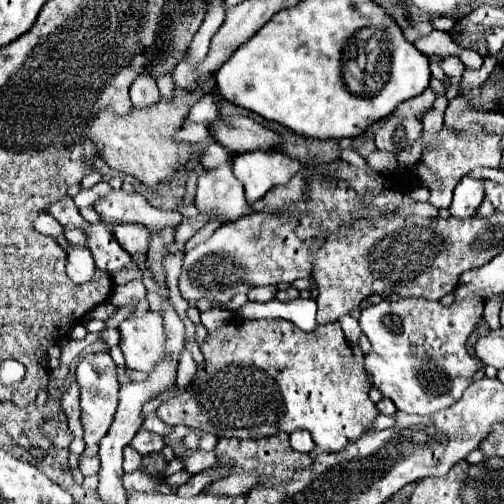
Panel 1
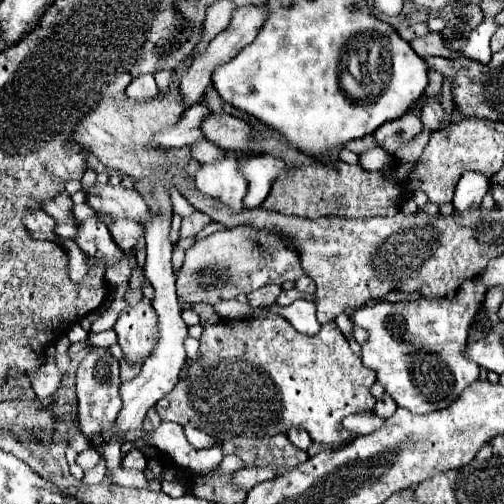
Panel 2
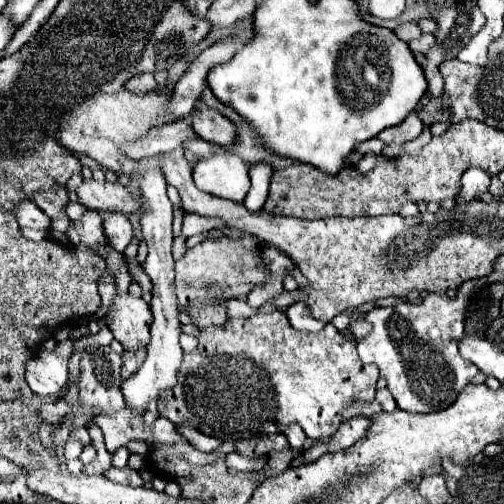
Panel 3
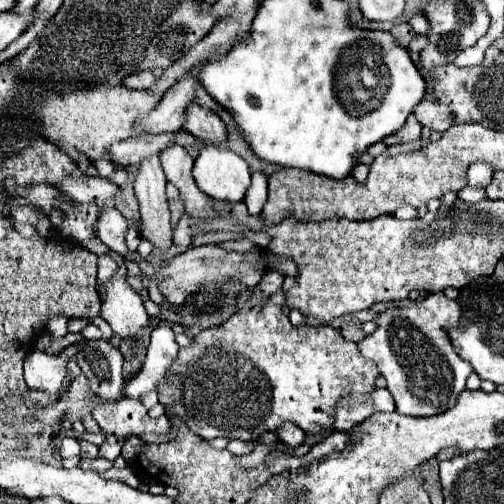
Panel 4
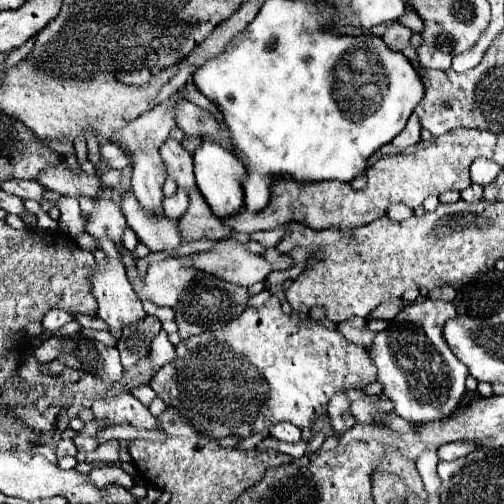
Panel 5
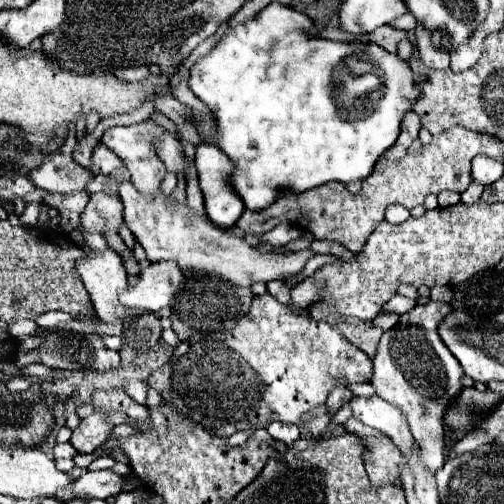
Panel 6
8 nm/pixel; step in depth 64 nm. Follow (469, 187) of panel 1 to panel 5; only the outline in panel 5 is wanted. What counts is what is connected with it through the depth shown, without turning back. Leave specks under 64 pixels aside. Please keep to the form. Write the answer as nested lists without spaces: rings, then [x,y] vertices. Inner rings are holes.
[[[476,158],[470,166],[470,176],[472,176],[472,182],[474,184],[480,184],[480,186],[488,186],[490,182],[496,180],[496,176],[500,174],[500,166],[492,160],[484,160],[484,158]]]

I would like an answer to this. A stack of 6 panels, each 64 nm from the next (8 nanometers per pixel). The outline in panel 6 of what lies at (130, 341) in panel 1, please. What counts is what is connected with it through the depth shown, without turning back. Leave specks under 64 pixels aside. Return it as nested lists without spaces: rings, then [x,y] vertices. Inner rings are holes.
[[[112,248],[88,252],[82,260],[78,260],[76,270],[78,270],[78,274],[80,274],[80,278],[82,278],[82,282],[84,282],[86,290],[88,290],[88,294],[90,294],[90,298],[92,298],[94,310],[96,310],[96,314],[98,314],[100,320],[112,324],[112,322],[116,322],[116,320],[124,320],[126,316],[138,316],[136,310],[124,308],[124,306],[120,306],[120,302],[118,302],[118,292],[124,290],[124,286],[126,286],[128,282],[126,282],[126,270],[124,270],[124,266],[122,266],[122,258],[120,258]]]

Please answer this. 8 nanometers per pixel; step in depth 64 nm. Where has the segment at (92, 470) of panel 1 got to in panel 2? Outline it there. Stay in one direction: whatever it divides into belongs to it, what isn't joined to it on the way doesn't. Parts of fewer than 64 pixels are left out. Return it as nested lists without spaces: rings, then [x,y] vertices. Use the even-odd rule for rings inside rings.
[[[91,447],[82,451],[76,460],[77,464],[85,470],[93,468],[99,461],[100,455],[94,448]]]

